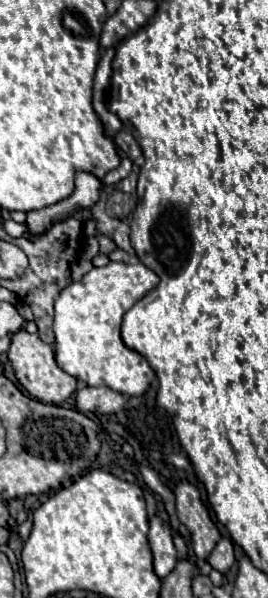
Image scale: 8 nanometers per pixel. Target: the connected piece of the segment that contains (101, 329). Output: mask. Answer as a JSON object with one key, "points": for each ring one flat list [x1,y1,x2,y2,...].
{"points":[[114,263,94,267,78,283,70,283,56,299,54,335,56,363,62,371,84,381,90,387,106,385,124,395,142,395,154,381,154,371,148,361,130,351,120,337,122,315,158,285,158,275,142,263]]}

